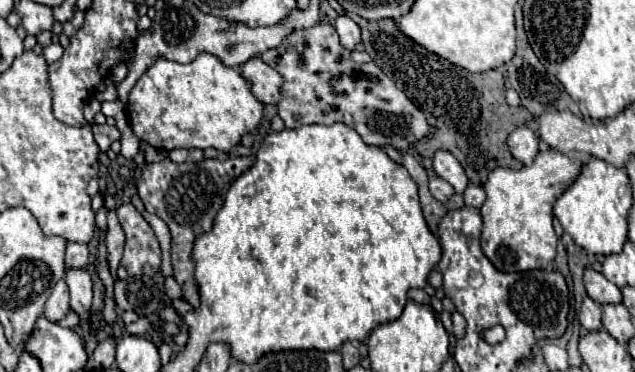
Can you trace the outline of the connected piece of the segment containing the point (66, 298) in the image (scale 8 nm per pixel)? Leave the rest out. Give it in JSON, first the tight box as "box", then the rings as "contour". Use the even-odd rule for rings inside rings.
{"box":[44,281,70,323],"contour":[[[58,281],[52,295],[46,301],[46,309],[44,309],[44,317],[52,323],[60,321],[66,317],[66,313],[70,311],[70,293],[68,293],[68,285],[66,281]]]}

